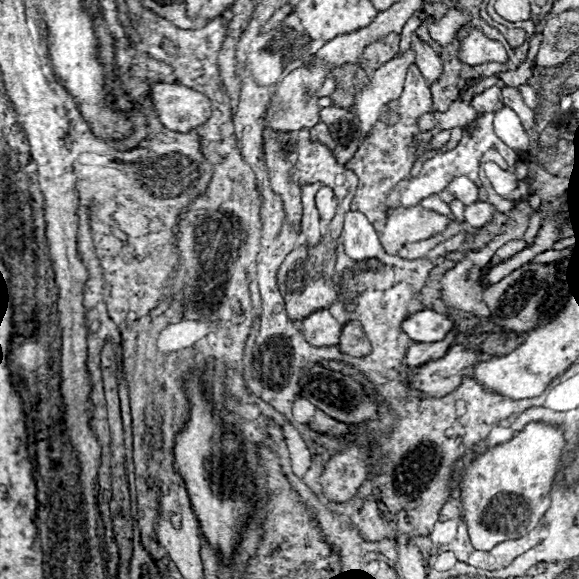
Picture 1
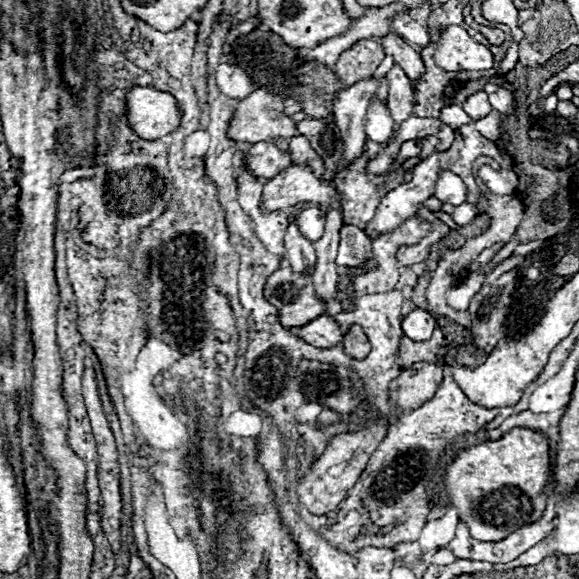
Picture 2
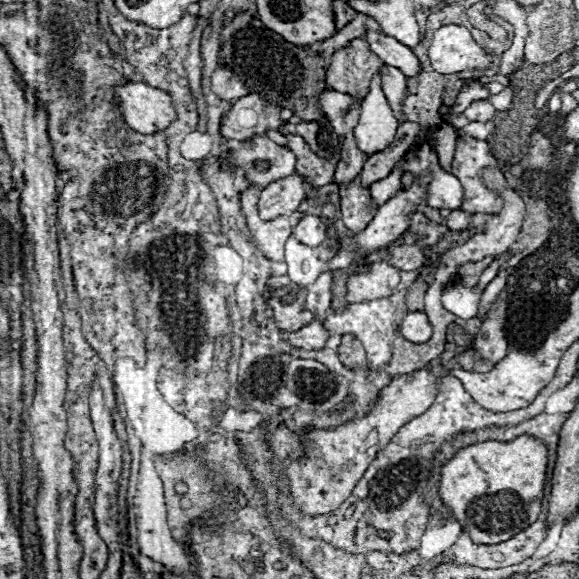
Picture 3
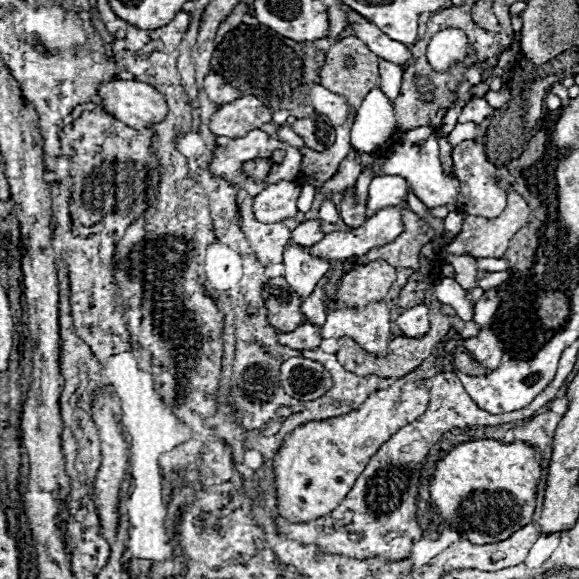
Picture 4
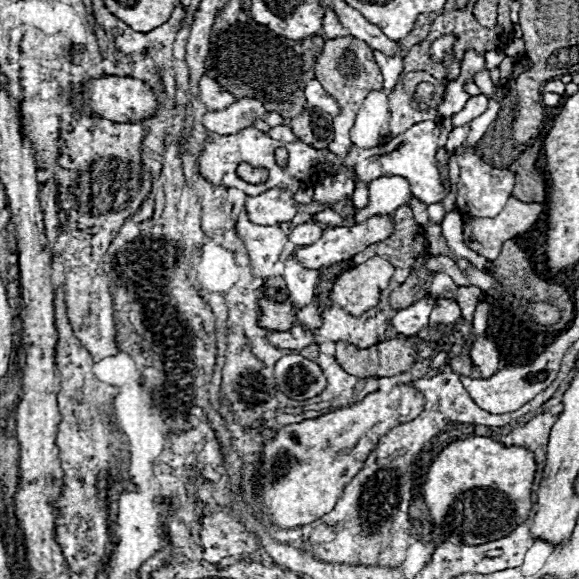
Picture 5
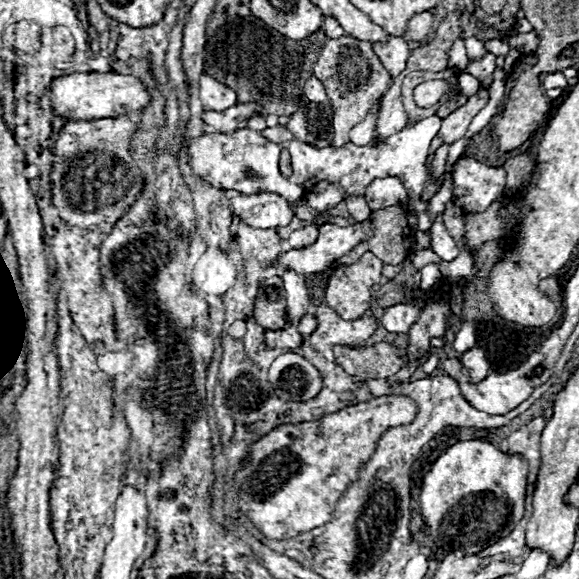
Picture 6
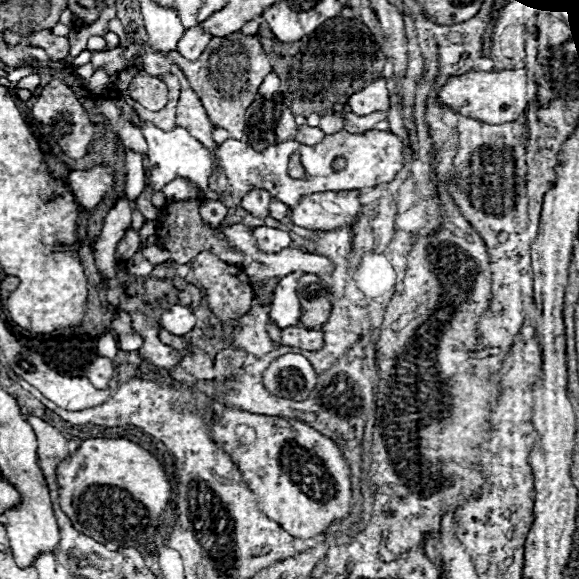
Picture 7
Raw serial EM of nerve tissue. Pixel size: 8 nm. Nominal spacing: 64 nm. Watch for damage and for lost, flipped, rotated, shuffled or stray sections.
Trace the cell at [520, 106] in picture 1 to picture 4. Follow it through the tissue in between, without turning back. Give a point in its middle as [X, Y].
[497, 100]

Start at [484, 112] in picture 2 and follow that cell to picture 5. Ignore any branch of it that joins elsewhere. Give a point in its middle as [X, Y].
[477, 105]

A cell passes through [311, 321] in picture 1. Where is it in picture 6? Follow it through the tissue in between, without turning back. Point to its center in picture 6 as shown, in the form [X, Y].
[290, 338]

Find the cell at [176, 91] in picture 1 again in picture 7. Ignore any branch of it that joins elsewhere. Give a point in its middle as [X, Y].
[498, 98]

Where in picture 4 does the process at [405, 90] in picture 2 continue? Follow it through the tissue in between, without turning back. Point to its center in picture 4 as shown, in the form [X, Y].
[391, 75]

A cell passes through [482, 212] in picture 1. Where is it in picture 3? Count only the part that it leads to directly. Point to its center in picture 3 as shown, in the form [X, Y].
[460, 219]

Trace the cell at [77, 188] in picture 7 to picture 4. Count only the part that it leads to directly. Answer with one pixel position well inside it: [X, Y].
[478, 197]

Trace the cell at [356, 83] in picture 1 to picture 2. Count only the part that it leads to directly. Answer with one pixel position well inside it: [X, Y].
[273, 65]

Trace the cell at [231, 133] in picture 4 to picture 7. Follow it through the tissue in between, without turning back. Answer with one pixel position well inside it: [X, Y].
[355, 125]

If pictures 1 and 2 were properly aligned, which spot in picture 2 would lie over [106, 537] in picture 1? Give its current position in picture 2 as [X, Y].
[103, 548]

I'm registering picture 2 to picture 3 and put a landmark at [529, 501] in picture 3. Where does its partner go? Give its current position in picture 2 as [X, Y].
[527, 497]

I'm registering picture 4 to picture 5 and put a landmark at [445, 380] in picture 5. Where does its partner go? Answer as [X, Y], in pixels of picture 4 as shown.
[445, 380]

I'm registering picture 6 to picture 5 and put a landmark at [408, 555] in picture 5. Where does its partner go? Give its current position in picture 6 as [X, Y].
[412, 567]

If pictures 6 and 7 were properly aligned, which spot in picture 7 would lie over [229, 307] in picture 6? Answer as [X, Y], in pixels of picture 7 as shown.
[353, 307]

